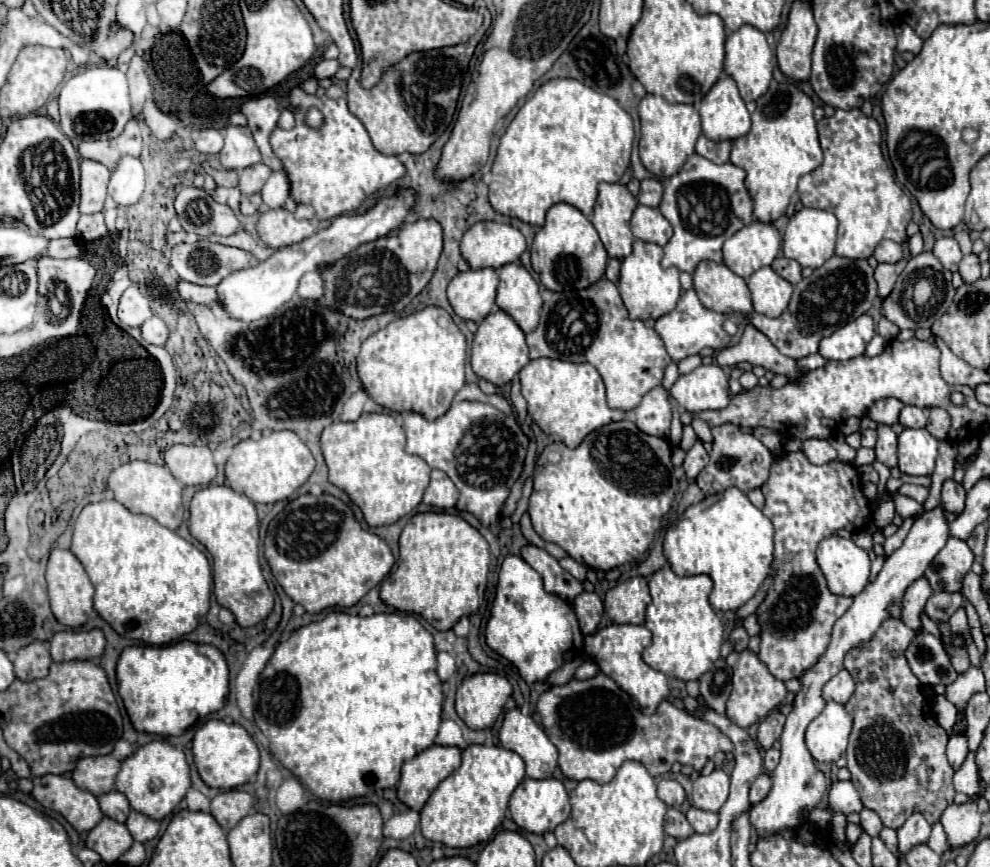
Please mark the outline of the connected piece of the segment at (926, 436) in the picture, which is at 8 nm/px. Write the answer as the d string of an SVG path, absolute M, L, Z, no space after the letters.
M905 428L899 434L899 470L909 476L931 476L939 442L925 428Z

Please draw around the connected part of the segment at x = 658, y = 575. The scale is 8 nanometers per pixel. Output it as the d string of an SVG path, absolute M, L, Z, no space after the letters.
M669 566L657 570L649 580L653 602L647 606L645 626L653 634L653 642L643 650L643 660L671 678L699 680L719 658L723 644L723 624L709 604L709 592L713 588L711 578L701 576L677 576Z

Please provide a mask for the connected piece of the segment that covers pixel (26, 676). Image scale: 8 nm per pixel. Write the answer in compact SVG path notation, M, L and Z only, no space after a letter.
M33 642L31 646L25 646L17 652L17 658L13 662L15 676L23 682L31 682L37 678L45 678L51 666L49 648L45 642Z

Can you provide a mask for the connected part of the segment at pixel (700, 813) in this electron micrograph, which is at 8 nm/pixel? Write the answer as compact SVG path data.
M691 806L689 812L687 812L687 820L689 820L689 824L693 826L695 832L707 834L707 832L715 830L715 826L719 822L719 816L713 814L713 812L705 812L705 810L699 810L699 808Z

